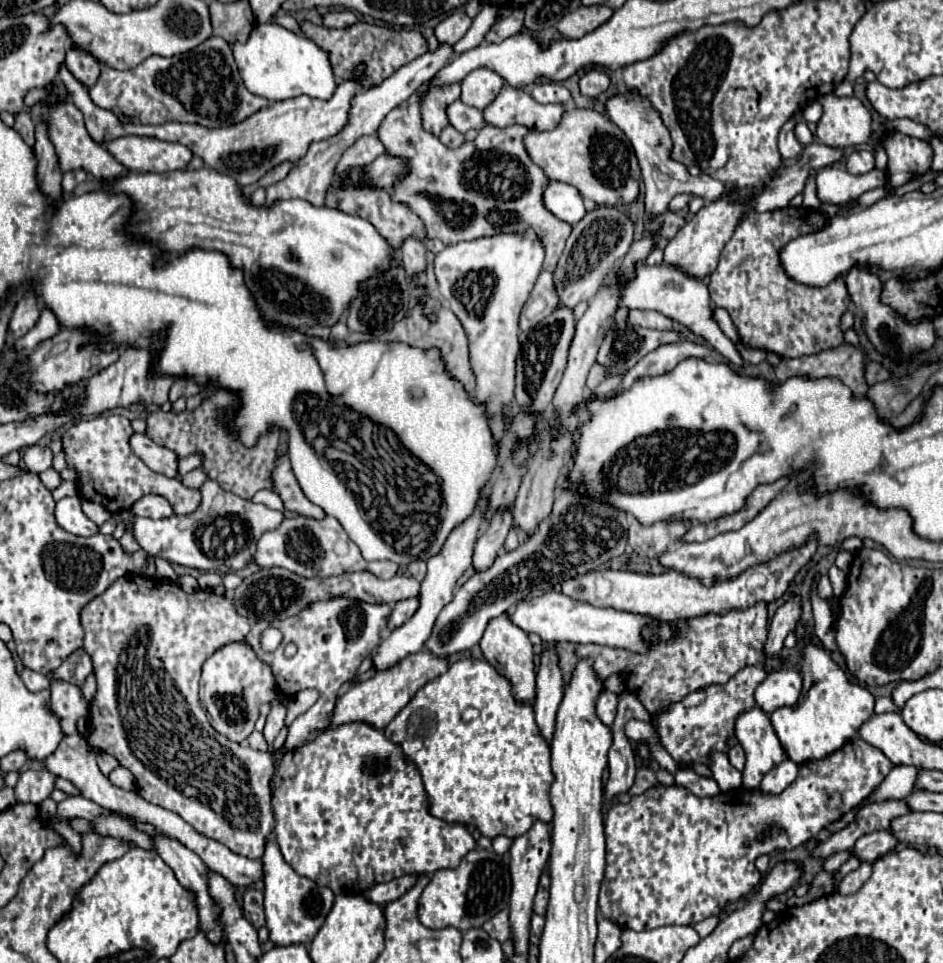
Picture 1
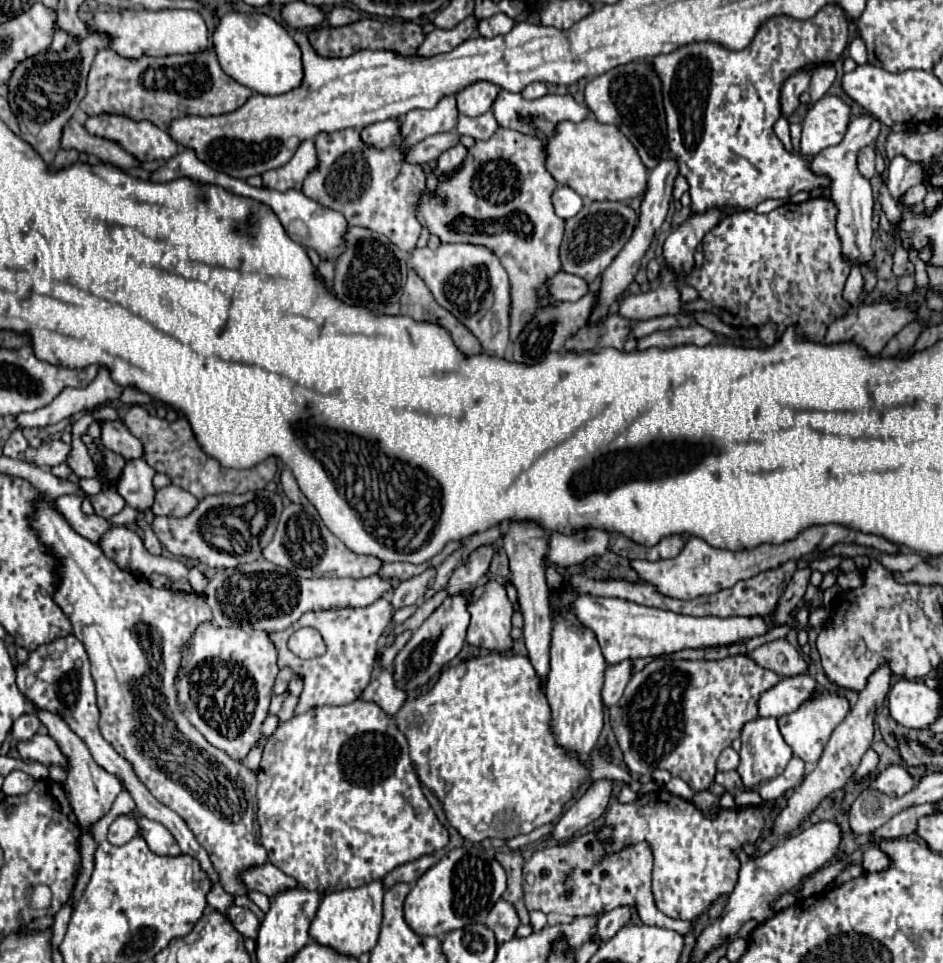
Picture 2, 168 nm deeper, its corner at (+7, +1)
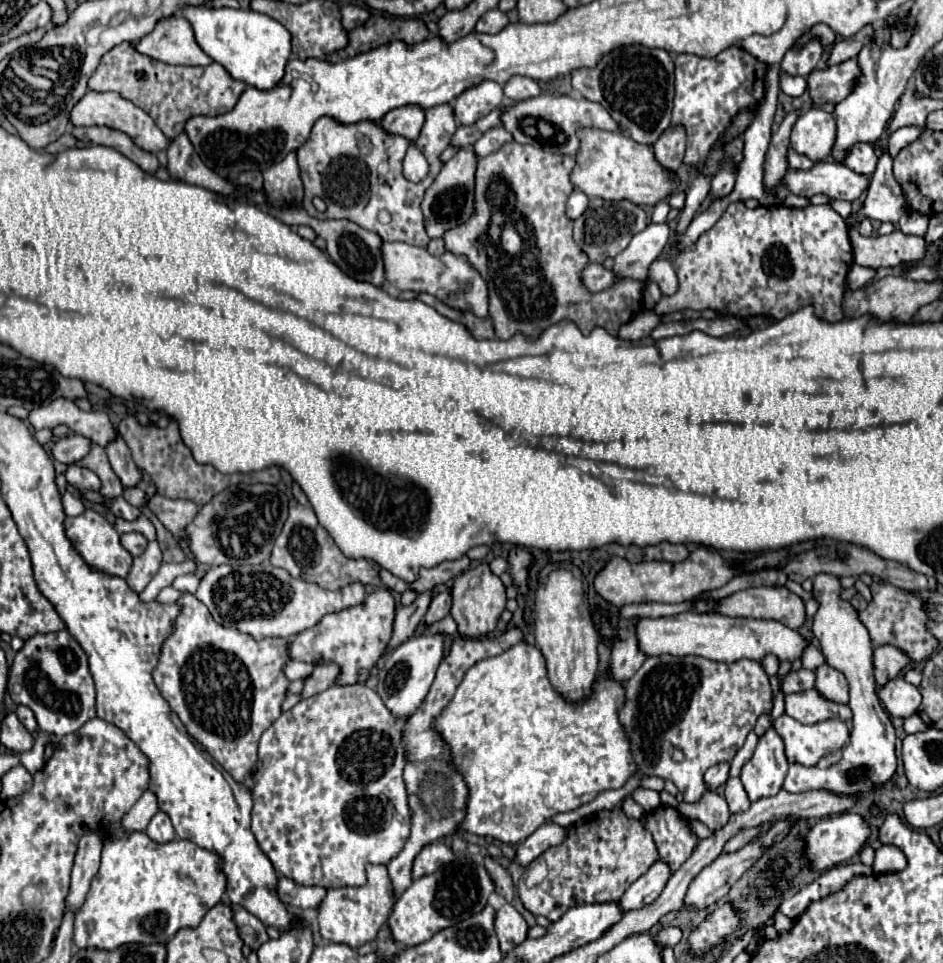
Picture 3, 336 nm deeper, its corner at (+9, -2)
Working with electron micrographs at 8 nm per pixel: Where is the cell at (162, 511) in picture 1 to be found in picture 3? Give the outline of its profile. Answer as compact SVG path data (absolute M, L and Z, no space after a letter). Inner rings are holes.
M116 431L116 439L112 439L112 441L106 445L106 455L108 455L108 459L110 459L110 465L112 465L114 473L116 473L122 481L126 481L124 487L126 487L126 485L138 485L138 483L140 483L142 475L136 473L138 467L134 465L128 447L124 447L124 439L120 437L118 431Z

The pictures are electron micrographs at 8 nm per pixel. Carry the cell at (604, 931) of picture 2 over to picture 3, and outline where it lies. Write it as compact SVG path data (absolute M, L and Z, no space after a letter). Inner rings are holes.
M656 861L652 863L652 867L640 877L636 879L628 891L622 895L620 903L624 907L624 911L630 909L640 909L642 905L650 905L652 901L656 901L656 897L662 893L664 885L670 879L670 865L666 861Z

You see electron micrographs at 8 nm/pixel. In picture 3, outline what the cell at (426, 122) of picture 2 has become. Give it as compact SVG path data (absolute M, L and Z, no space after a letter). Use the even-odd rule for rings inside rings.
M436 105L426 109L426 123L414 141L424 153L430 171L428 175L412 183L402 175L402 161L410 141L400 135L392 135L376 121L358 121L356 125L338 123L332 117L320 117L312 129L310 139L296 151L304 181L304 209L318 219L348 219L360 227L378 233L384 241L404 241L416 247L426 247L430 237L424 231L424 217L420 203L424 191L432 185L440 173L440 153L450 145L456 121L450 105ZM312 197L326 201L326 211L320 213L312 205ZM388 211L390 221L380 223L378 215Z

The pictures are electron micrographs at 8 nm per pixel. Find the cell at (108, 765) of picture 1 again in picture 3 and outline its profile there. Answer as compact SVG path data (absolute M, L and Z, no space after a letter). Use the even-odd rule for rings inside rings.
M66 629L34 635L24 641L24 647L16 653L10 667L8 693L16 705L28 705L34 711L40 731L48 735L64 737L96 717L96 691L88 657Z

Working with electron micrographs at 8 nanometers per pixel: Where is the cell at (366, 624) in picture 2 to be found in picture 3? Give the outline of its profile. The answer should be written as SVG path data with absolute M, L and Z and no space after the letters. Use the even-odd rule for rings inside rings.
M380 587L374 593L370 593L362 605L356 605L352 609L342 609L340 613L330 613L326 615L318 625L312 629L306 629L304 633L296 635L290 639L290 657L296 661L316 661L320 659L322 663L338 663L342 667L342 673L338 677L340 685L350 685L350 683L360 683L368 677L368 671L376 665L380 659L382 651L386 649L390 637L392 637L392 623L394 623L394 597L388 589Z

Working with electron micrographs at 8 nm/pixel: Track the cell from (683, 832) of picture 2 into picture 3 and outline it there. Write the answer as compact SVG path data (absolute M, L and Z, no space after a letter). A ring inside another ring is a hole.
M658 807L648 813L642 823L652 833L660 859L664 859L672 871L676 871L690 857L698 839L688 821L672 807Z

